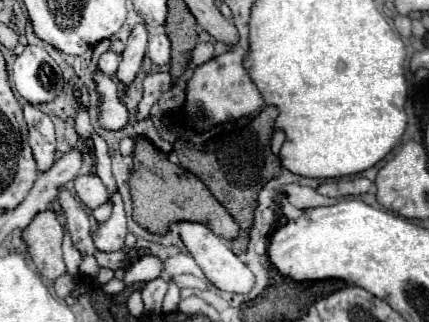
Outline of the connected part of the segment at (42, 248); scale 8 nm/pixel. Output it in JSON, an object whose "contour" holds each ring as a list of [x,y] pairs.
{"contour":[[[52,210],[38,212],[38,216],[34,216],[34,220],[22,230],[26,252],[30,254],[38,272],[48,280],[56,280],[66,272],[60,248],[62,234],[62,226]]]}

